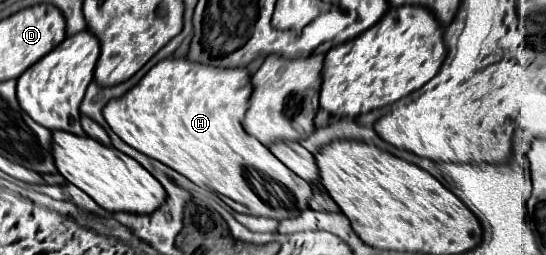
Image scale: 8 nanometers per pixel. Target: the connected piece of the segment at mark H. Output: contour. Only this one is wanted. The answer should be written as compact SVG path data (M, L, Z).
M166 58L152 66L132 90L108 102L102 114L110 130L128 146L170 166L194 184L208 186L232 210L276 220L294 218L308 208L310 184L306 184L302 178L296 178L296 174L292 174L286 166L280 166L280 162L272 158L272 152L264 144L244 132L242 118L248 108L250 94L252 84L246 68L214 68L190 62L186 58Z

